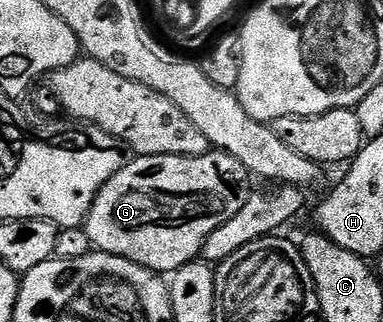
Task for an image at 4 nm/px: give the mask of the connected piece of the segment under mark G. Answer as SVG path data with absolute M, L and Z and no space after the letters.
M217 149L200 157L175 155L139 155L107 181L94 198L84 224L91 248L109 255L119 255L155 273L173 273L201 256L202 246L224 221L232 221L244 201L252 194L252 176L236 157Z

